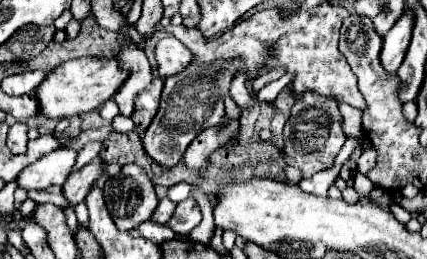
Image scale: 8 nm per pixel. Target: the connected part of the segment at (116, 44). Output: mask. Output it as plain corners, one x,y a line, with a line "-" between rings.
88,16
76,38
66,38
64,42
52,42
38,58
30,60
34,64
32,70
46,70
50,72
52,68
56,68
58,64
72,60
72,58
80,58
80,56
104,56
106,52
116,54
116,50
120,50
122,38
116,32
104,30
102,26
96,24
96,20
92,16

